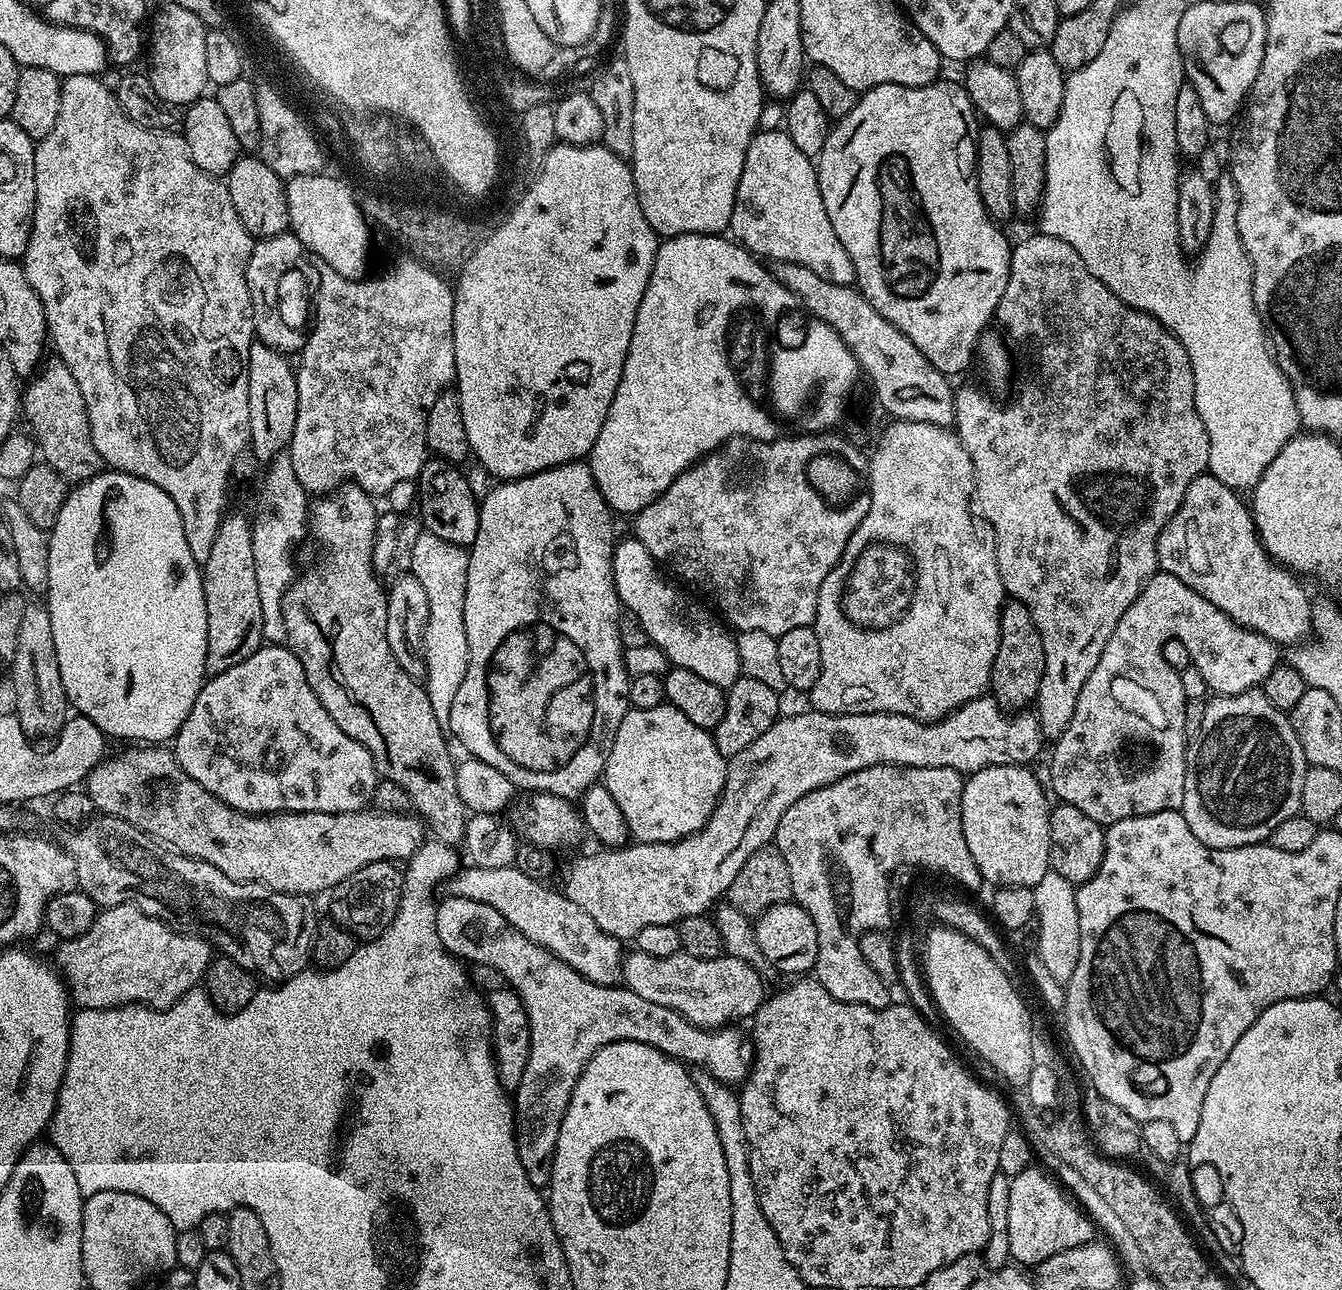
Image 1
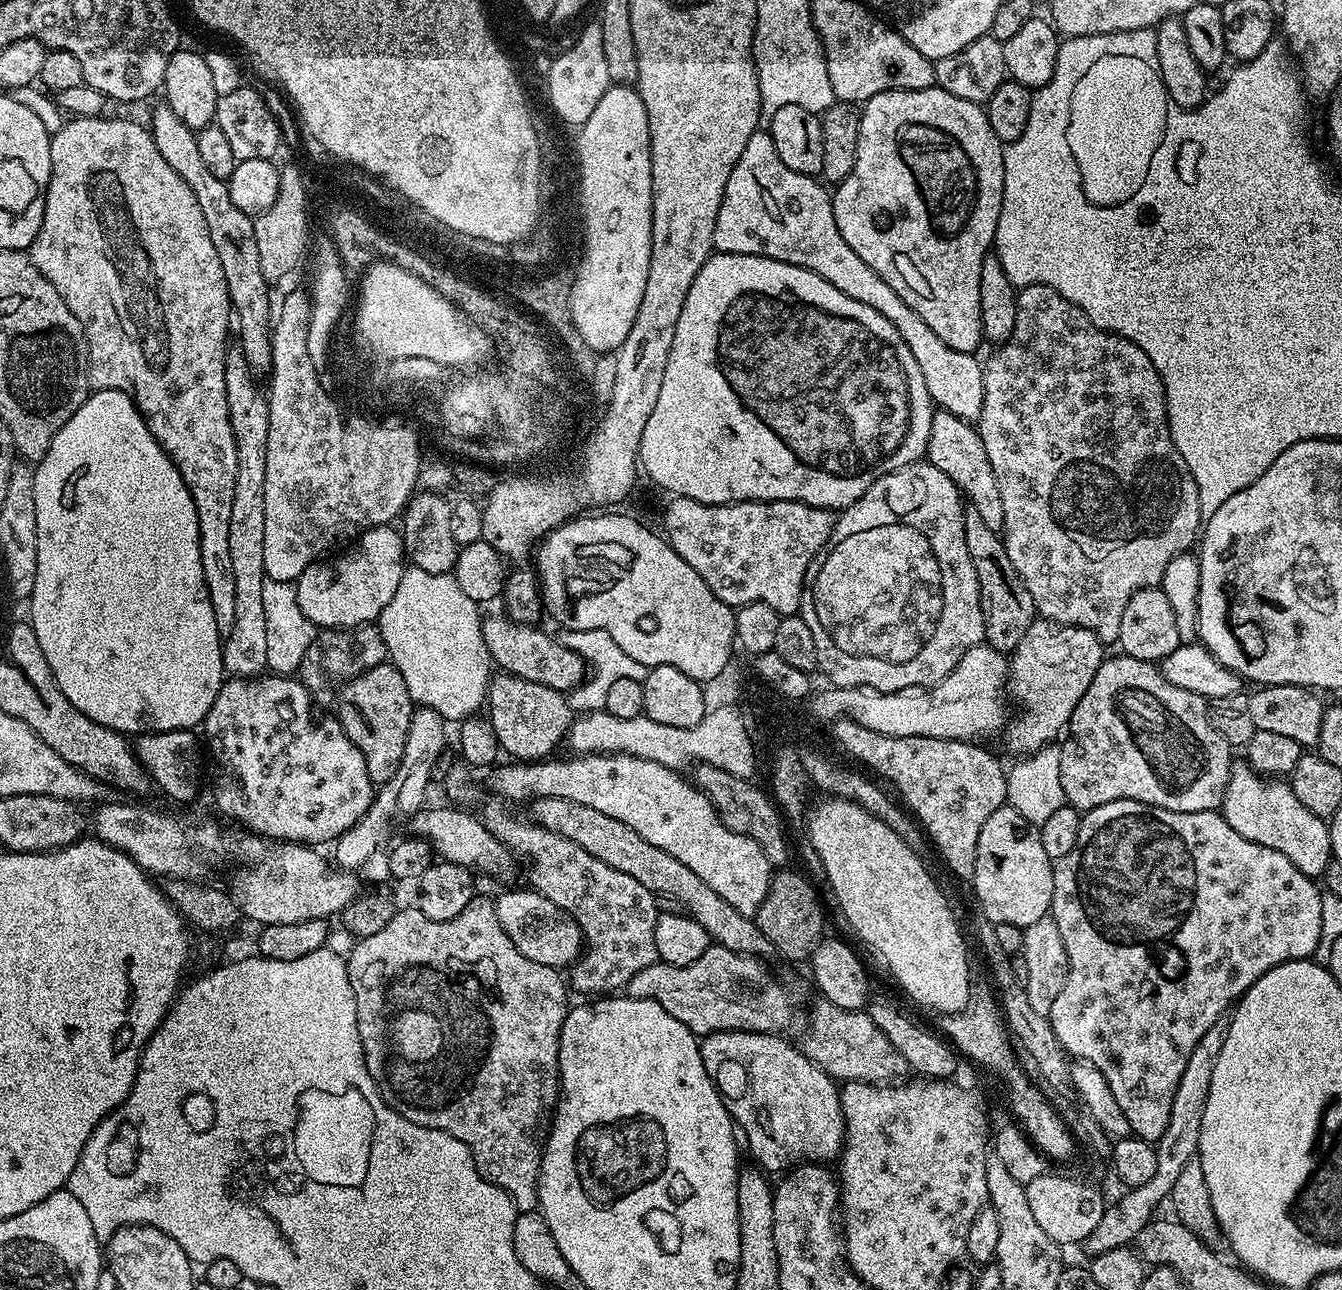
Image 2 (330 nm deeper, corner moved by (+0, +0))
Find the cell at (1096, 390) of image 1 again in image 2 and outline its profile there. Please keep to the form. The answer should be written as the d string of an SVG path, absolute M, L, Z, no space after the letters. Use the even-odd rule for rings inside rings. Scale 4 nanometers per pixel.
M1042 283L1019 289L1014 330L1010 338L997 348L1000 349L982 364L984 382L978 431L982 446L986 446L986 458L990 458L990 466L994 466L994 478L998 478L998 492L1002 494L1002 535L1006 554L1010 554L1014 570L1018 570L1026 590L1030 590L1030 598L1034 598L1036 611L1043 619L1052 620L1055 624L1085 628L1105 645L1115 645L1122 630L1122 614L1126 614L1126 606L1132 595L1144 588L1157 587L1166 574L1166 566L1170 566L1178 554L1189 551L1202 532L1198 486L1182 454L1178 454L1168 429L1164 383L1158 370L1154 370L1146 350L1126 338L1094 326L1094 322L1090 322L1087 314L1073 300L1062 298L1058 290Z

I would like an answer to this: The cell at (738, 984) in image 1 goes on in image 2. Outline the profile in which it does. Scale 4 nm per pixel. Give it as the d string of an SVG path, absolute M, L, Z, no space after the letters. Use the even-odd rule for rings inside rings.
M535 890L528 892L504 892L495 897L498 922L502 922L502 930L534 962L542 966L550 966L557 970L567 969L576 963L584 948L584 935L578 922L568 912L563 912L554 902L547 900L543 894Z

